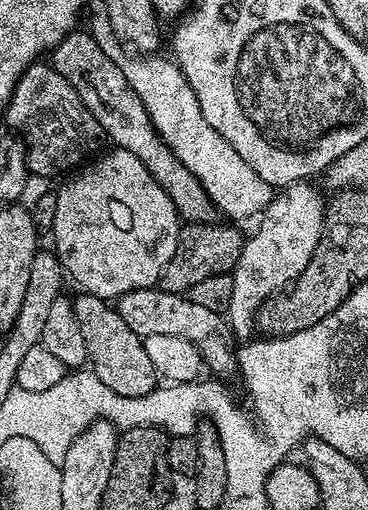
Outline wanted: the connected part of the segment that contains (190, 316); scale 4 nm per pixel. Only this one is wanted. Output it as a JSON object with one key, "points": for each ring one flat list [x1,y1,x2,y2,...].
{"points":[[159,286,140,288,134,292,128,292,118,296,115,307,119,318,135,330,135,334,142,338,151,334,171,334,175,338,187,338,199,350,202,365,219,375,225,376,229,371,237,368,237,353,234,345,229,345,231,332,227,327,224,315,215,310,207,310,206,307,188,300,185,294,164,292]]}

